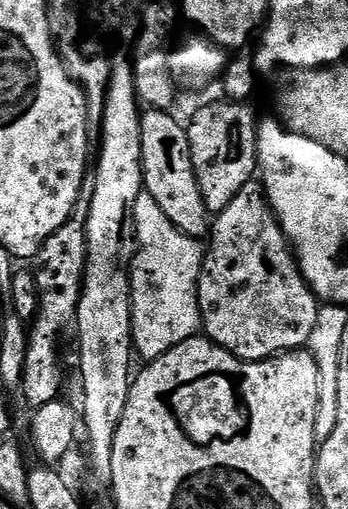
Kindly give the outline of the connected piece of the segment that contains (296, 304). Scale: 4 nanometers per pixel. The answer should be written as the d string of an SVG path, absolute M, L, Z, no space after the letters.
M249 183L244 185L232 202L226 206L221 213L215 214L214 220L210 225L210 238L212 242L206 245L204 254L204 265L200 268L200 315L202 318L202 329L208 340L216 345L221 345L226 351L239 357L241 361L267 361L269 357L275 357L282 353L300 351L305 348L310 339L310 333L317 322L319 309L322 306L315 293L308 286L308 280L300 274L300 263L290 244L290 238L284 231L284 226L278 220L273 207L266 200L266 193L259 184Z

